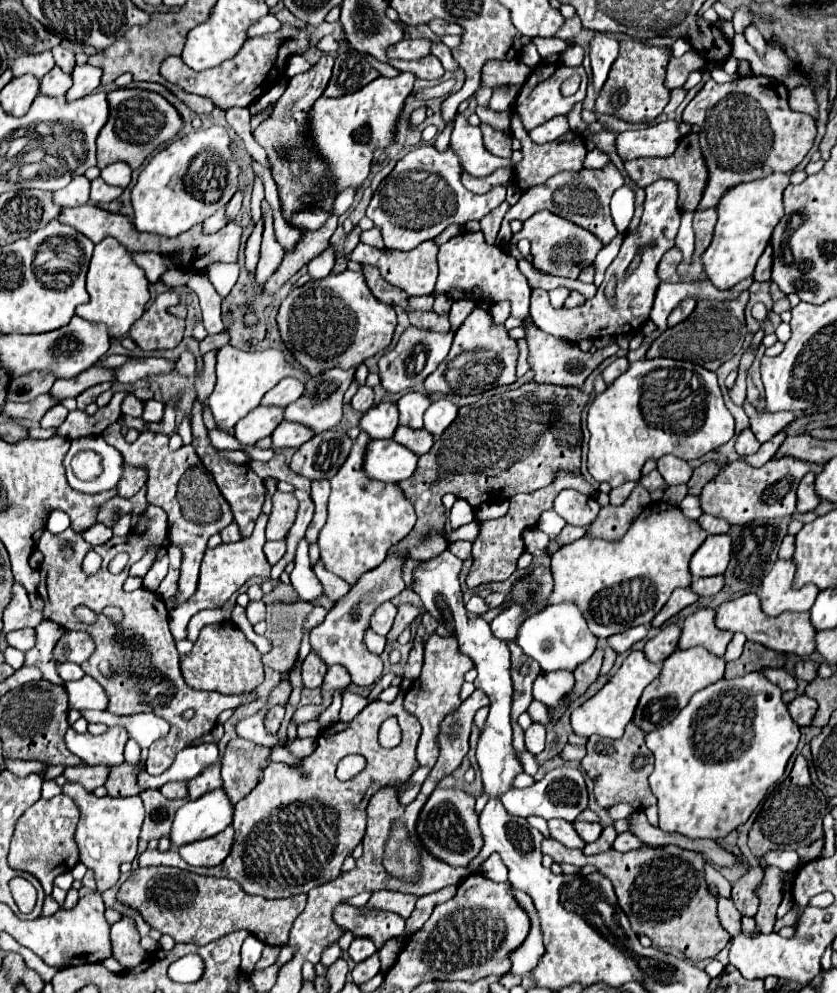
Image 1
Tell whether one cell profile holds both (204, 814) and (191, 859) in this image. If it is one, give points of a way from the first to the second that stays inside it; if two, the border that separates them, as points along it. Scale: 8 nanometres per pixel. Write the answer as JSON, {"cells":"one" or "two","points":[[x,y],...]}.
{"cells":"two","points":[[179,848],[187,844],[195,843],[199,840],[211,839],[211,836],[219,835],[219,832],[226,831],[227,826],[231,825]]}

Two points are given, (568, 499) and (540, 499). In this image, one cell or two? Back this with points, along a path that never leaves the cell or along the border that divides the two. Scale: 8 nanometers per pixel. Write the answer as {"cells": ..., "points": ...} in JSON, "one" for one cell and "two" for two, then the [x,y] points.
{"cells":"two","points":[[552,509],[555,498],[559,495],[559,492],[562,492],[563,490],[573,489],[578,490],[579,492],[586,494],[587,496],[594,495]]}

